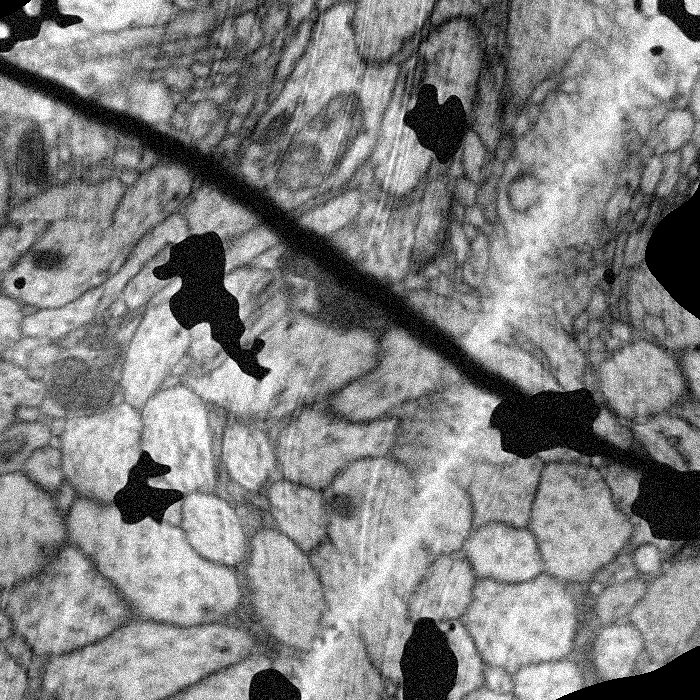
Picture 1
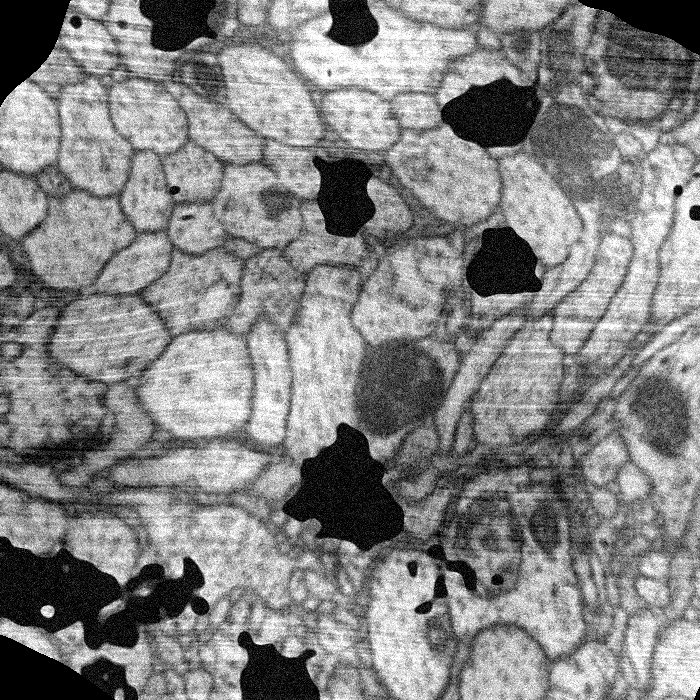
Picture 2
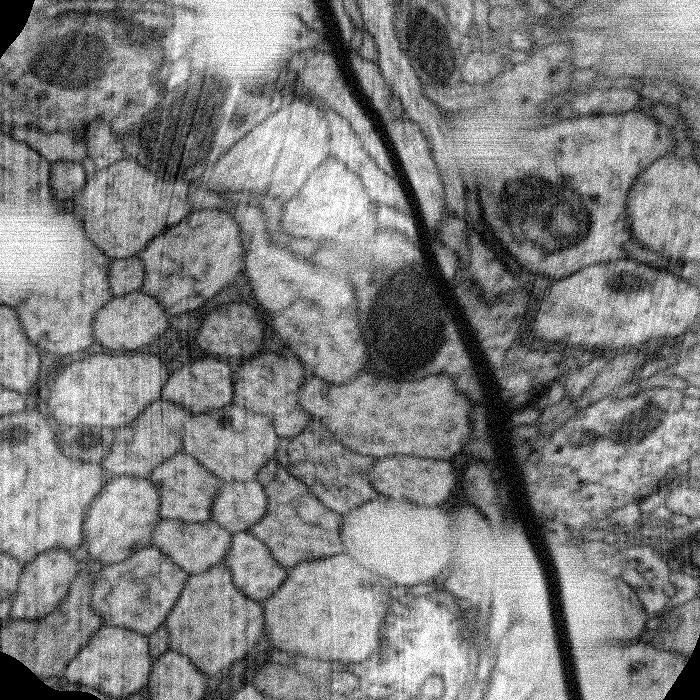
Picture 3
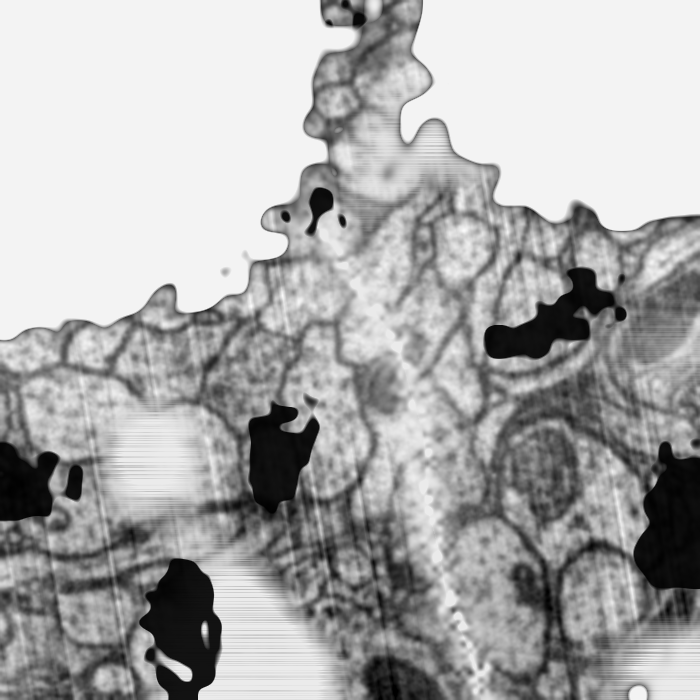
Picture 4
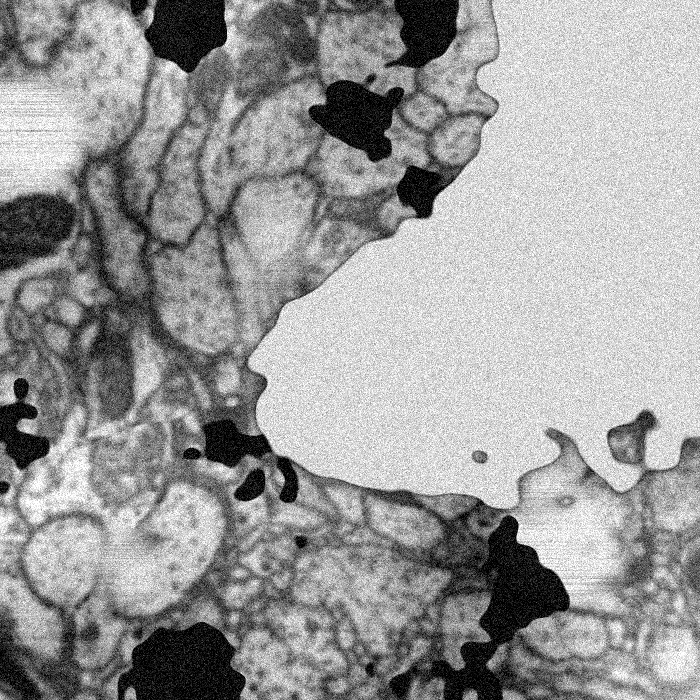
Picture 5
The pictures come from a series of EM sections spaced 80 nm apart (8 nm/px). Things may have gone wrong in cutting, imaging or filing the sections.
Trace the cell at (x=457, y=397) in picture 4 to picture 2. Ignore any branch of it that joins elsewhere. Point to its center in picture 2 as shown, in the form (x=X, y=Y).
(x=478, y=362)

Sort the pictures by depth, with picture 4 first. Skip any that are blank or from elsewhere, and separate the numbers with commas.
4, 3, 1, 2, 5

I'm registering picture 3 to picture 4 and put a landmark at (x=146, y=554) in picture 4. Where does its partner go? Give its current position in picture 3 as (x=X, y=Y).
(x=485, y=607)

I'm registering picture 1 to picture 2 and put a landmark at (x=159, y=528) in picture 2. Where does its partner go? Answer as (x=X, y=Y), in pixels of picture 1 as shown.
(x=570, y=360)

